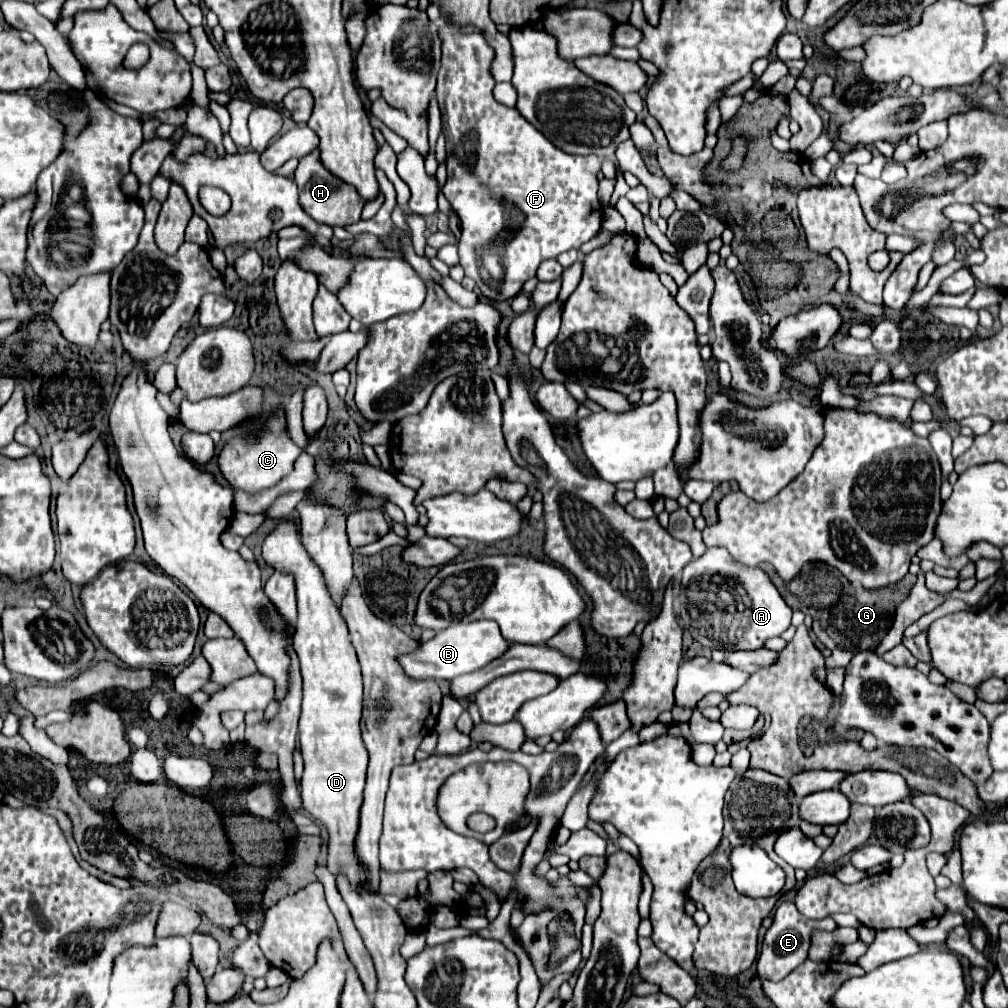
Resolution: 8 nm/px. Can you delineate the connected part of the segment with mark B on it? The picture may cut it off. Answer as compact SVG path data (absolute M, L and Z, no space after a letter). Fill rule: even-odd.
M477 620L469 624L457 624L453 628L447 628L445 632L439 632L435 638L421 644L417 650L405 656L397 656L397 662L411 680L451 680L455 676L483 668L491 660L499 658L507 648L509 642L503 640L497 622Z

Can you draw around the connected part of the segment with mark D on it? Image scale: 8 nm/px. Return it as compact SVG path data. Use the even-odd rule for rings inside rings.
M283 522L277 526L275 532L271 532L263 542L263 558L267 564L271 564L277 570L285 570L295 574L295 586L297 586L297 624L293 634L293 650L297 652L299 664L301 664L301 676L303 676L303 710L299 718L299 736L301 736L301 756L305 760L305 772L301 778L301 798L303 808L325 826L329 838L327 838L327 868L333 874L343 874L349 882L353 882L353 888L357 888L361 894L369 896L369 900L377 900L377 892L369 888L369 868L359 860L355 852L355 838L359 828L359 810L363 804L363 786L365 786L365 770L367 770L367 752L365 742L361 740L361 698L363 698L363 684L361 684L361 670L355 656L355 648L349 640L347 624L341 618L339 610L335 608L333 600L329 598L325 590L325 582L321 576L321 570L311 562L309 554L305 552L297 528L293 522Z

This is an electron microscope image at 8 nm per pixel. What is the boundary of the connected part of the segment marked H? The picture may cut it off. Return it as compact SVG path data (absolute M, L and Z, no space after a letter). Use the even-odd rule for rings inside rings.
M315 148L311 154L299 160L299 166L295 170L295 182L299 186L299 204L313 220L321 224L329 224L329 226L349 226L359 222L365 202L361 200L357 188L339 180L321 164L319 148Z

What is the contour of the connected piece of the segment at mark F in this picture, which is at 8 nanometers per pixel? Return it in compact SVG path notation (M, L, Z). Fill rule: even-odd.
M441 24L441 26L439 26L439 36L441 36L441 40L443 40L443 60L441 60L441 70L439 70L439 78L437 78L437 90L435 90L435 94L437 94L437 102L439 102L439 110L441 110L441 126L443 126L443 136L445 136L445 142L447 142L447 184L445 184L445 186L443 186L443 194L445 194L445 198L447 198L447 200L449 200L449 204L451 204L451 206L453 206L453 210L455 210L455 214L457 214L457 216L459 216L459 220L461 220L461 238L459 238L459 264L461 264L461 266L463 266L463 270L465 270L465 276L469 276L469 278L473 278L473 280L475 280L475 284L477 284L477 288L479 288L479 290L481 290L481 294L483 294L483 296L485 296L485 298L489 298L489 300L491 300L491 302L505 302L505 300L509 300L509 298L513 298L513 296L517 296L517 294L519 294L519 292L521 292L521 286L523 286L523 284L525 284L525 282L527 282L527 280L529 280L529 278L533 278L533 276L535 276L535 272L537 272L537 268L539 268L539 264L541 264L541 262L543 262L543 260L547 260L547 258L557 258L557 256L559 256L559 254L563 254L563 252L567 252L567 250L571 250L571 248L581 248L581 246L583 246L583 244L585 244L585 242L589 242L589 240L591 240L591 238L593 238L593 236L597 236L597 232L599 232L599 230L601 230L601 222L603 222L603 208L601 208L601 202L599 202L599 196L597 196L597 184L599 184L599 182L597 182L597 172L599 172L599 170L601 170L601 160L599 160L599 158L597 158L597 156L573 156L573 154L567 154L567 152L561 152L561 150L559 150L559 148L557 148L557 146L555 146L555 144L551 144L551 142L549 142L549 140L545 140L545 136L541 136L541 132L537 132L537 130L535 130L535 128L533 128L533 126L531 126L531 124L529 124L529 122L527 122L527 120L525 120L525 118L523 118L523 116L521 116L521 114L519 114L519 112L517 112L517 110L515 110L515 108L509 108L509 106L503 106L503 104L499 104L499 102L497 102L497 100L495 100L495 98L493 98L493 86L495 86L495 82L493 82L493 78L491 78L491 74L489 74L489 64L491 64L491 60L493 60L493 50L491 50L491 46L489 46L489 44L487 44L487 42L485 42L485 38L483 38L483 34L481 34L481 30L479 30L479 28L473 28L473 26L465 26L465 28L459 28L459 26L453 26L453 24ZM465 152L473 152L473 154L475 154L475 166L469 166L469 162L467 162L467 154L465 154ZM487 246L489 246L489 248L493 248L493 246L495 246L495 248L497 248L497 252L491 252L491 254L495 254L495 260L491 260L491 254L487 254L487 252L483 252L483 248L487 248Z

